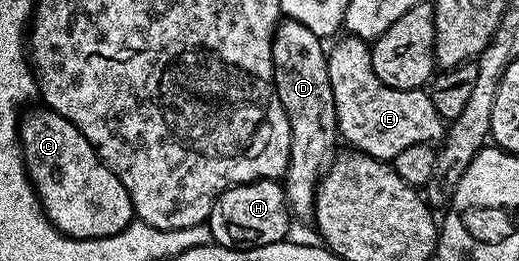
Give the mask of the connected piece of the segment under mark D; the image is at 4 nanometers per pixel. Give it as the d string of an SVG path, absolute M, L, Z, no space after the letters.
M280 20L275 27L275 38L271 40L271 58L275 64L275 90L285 107L289 119L291 146L289 163L283 191L287 197L287 207L296 218L310 218L315 212L315 191L336 152L337 111L333 103L333 87L329 83L327 53L324 42L297 21Z

